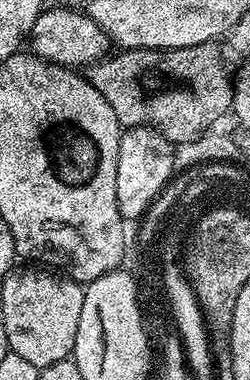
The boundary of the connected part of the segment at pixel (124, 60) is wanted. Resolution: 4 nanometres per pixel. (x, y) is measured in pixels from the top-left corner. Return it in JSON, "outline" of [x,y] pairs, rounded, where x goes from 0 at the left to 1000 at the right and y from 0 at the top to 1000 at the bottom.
{"outline":[[[876,116],[724,129],[500,129],[356,168],[344,200],[456,282],[496,334],[608,334],[692,376],[760,371],[928,282],[932,195],[880,163]]]}

